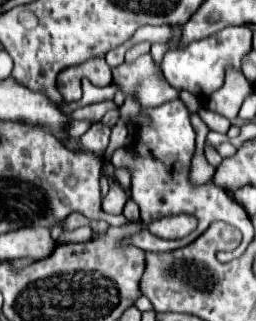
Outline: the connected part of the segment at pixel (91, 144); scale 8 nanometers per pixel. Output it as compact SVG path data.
M92 123L92 127L80 137L78 147L82 151L98 151L100 155L104 155L108 139L110 139L110 127L104 123Z

